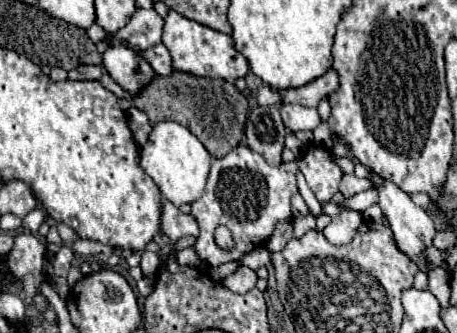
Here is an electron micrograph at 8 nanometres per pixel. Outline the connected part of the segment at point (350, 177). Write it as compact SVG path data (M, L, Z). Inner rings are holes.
M344 174L342 180L340 180L340 188L338 188L338 190L340 190L346 198L350 198L350 196L354 196L356 192L362 192L362 190L368 190L368 188L372 188L368 178L356 178L354 174Z

